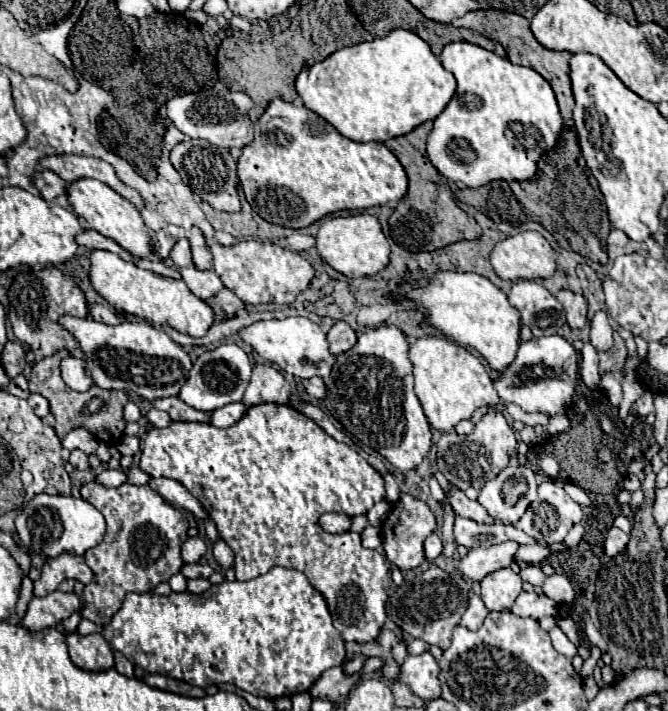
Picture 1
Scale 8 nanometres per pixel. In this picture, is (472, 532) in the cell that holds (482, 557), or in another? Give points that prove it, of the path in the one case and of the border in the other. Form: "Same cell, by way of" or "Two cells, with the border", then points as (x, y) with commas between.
Two cells, with the border (469, 549), (478, 547), (489, 548), (489, 546), (499, 545), (501, 542), (506, 541), (515, 541), (518, 542), (520, 545)

